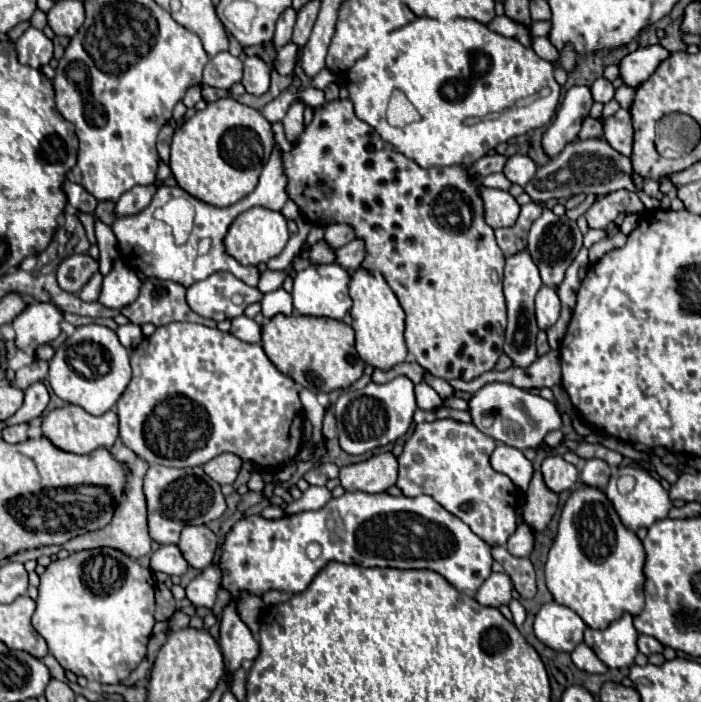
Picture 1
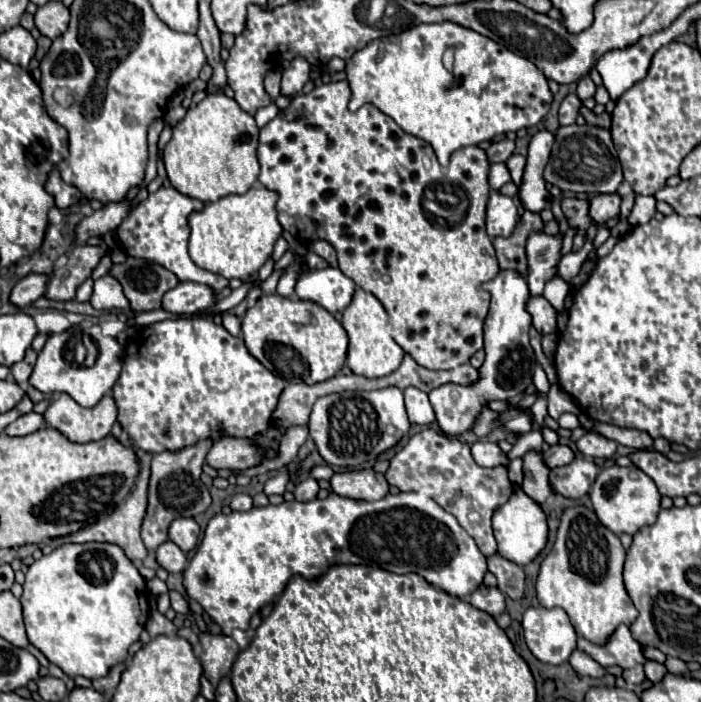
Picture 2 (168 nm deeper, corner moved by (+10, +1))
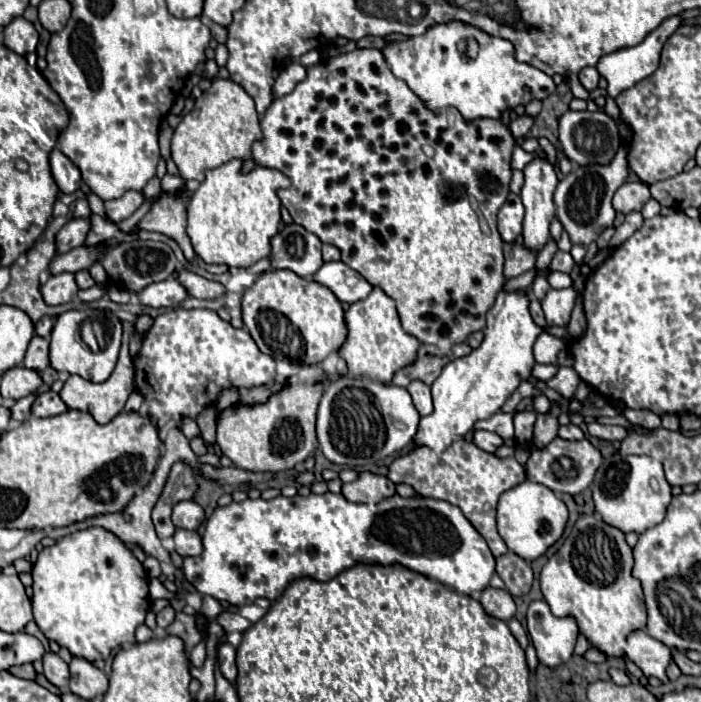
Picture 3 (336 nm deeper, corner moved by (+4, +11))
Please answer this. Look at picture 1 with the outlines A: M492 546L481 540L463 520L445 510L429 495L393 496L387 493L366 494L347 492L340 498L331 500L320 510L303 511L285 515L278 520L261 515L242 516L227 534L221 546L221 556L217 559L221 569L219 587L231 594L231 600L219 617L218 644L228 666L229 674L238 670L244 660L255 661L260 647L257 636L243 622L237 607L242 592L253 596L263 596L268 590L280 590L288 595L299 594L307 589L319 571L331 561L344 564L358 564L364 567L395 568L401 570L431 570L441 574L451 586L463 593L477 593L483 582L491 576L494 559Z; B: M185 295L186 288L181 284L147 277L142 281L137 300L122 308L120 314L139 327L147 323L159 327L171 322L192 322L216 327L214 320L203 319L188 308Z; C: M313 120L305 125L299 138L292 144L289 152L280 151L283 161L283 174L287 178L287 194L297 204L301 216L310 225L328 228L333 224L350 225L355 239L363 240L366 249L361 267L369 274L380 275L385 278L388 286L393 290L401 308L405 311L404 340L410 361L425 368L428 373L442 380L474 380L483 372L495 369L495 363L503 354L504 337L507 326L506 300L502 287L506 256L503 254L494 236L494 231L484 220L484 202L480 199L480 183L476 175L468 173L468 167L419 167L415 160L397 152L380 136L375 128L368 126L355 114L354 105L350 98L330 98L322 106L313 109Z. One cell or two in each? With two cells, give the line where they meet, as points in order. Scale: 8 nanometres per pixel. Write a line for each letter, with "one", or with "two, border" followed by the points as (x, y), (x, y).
A: one
B: one
C: one

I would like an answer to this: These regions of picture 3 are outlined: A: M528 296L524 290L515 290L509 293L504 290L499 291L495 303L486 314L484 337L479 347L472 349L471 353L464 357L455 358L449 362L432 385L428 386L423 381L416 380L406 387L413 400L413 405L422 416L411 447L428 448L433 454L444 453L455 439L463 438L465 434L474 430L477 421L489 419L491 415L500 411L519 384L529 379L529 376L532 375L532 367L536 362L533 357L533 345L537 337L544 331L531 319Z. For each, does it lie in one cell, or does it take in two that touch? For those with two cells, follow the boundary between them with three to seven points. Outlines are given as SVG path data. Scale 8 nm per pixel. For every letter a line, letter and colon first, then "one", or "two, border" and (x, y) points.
A: two, border (430, 386), (433, 408), (428, 414), (422, 416)

